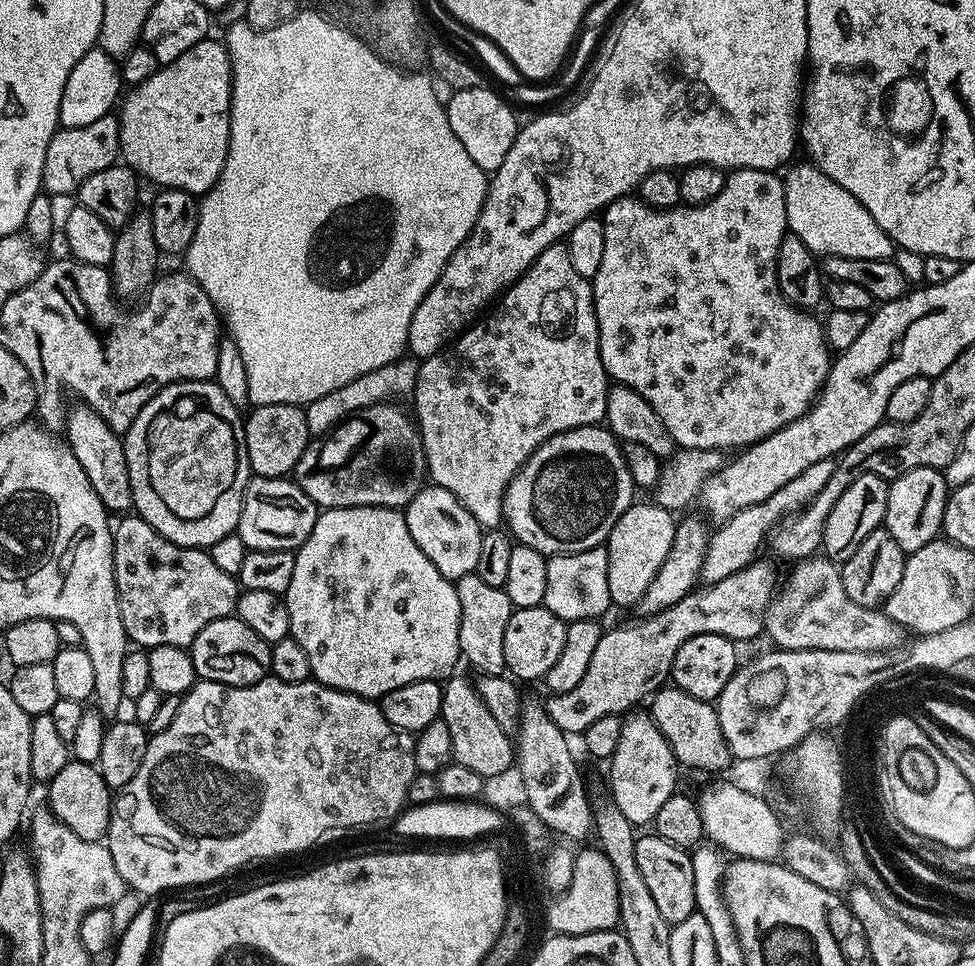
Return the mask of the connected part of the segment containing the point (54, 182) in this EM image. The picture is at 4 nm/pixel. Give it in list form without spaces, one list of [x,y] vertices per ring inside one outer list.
[[[115,115],[98,118],[98,122],[90,122],[90,126],[60,128],[54,138],[50,138],[50,146],[46,146],[43,191],[56,198],[66,195],[67,192],[75,193],[82,186],[82,182],[90,178],[90,174],[98,174],[98,170],[106,170],[120,159],[120,122]]]

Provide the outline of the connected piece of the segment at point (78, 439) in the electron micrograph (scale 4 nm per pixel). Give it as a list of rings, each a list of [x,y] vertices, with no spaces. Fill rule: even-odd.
[[[79,406],[67,413],[67,448],[78,458],[78,466],[86,474],[94,494],[112,514],[128,514],[133,511],[132,491],[130,490],[130,470],[126,466],[126,450],[121,433],[115,432],[93,408]],[[120,512],[120,513],[116,513]]]

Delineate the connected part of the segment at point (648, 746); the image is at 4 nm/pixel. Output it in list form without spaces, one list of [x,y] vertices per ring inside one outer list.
[[[636,710],[623,717],[622,738],[618,738],[618,750],[614,750],[607,765],[606,779],[612,789],[614,802],[622,809],[625,818],[630,818],[634,826],[651,825],[658,809],[678,791],[676,756],[670,750],[666,738],[658,730],[647,711]]]

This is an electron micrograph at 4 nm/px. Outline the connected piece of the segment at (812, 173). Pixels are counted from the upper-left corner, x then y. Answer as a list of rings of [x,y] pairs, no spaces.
[[[811,162],[791,168],[787,169],[788,176],[783,177],[786,218],[791,235],[802,238],[808,249],[821,257],[893,259],[891,238],[884,233],[882,226],[878,226],[878,222],[874,222],[874,218],[870,218],[870,210],[866,210],[866,206],[862,206],[862,202],[858,202],[850,190],[842,190],[834,178]]]

